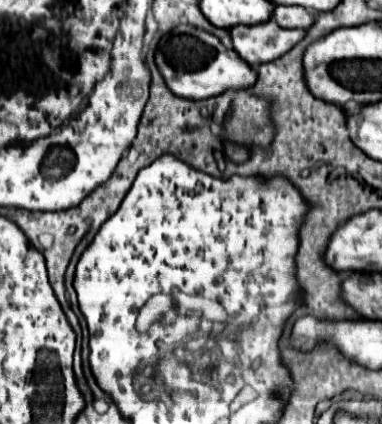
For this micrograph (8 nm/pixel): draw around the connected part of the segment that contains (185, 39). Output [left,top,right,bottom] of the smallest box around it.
[156,25,258,99]

